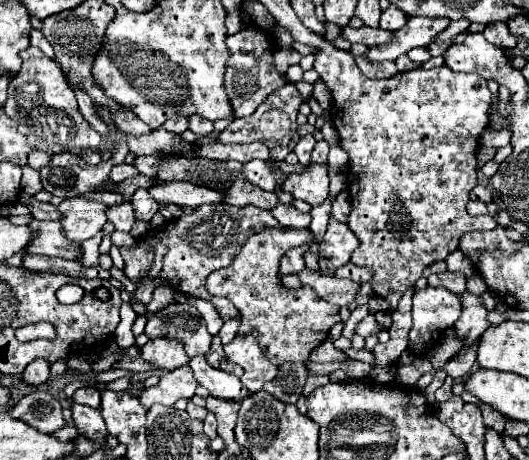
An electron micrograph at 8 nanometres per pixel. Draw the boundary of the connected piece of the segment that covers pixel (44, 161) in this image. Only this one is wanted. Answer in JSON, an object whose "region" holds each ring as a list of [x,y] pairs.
{"region":[[[34,152],[34,154],[30,154],[30,160],[28,160],[28,164],[34,168],[34,170],[42,170],[44,166],[48,166],[50,164],[50,154],[48,152]]]}

